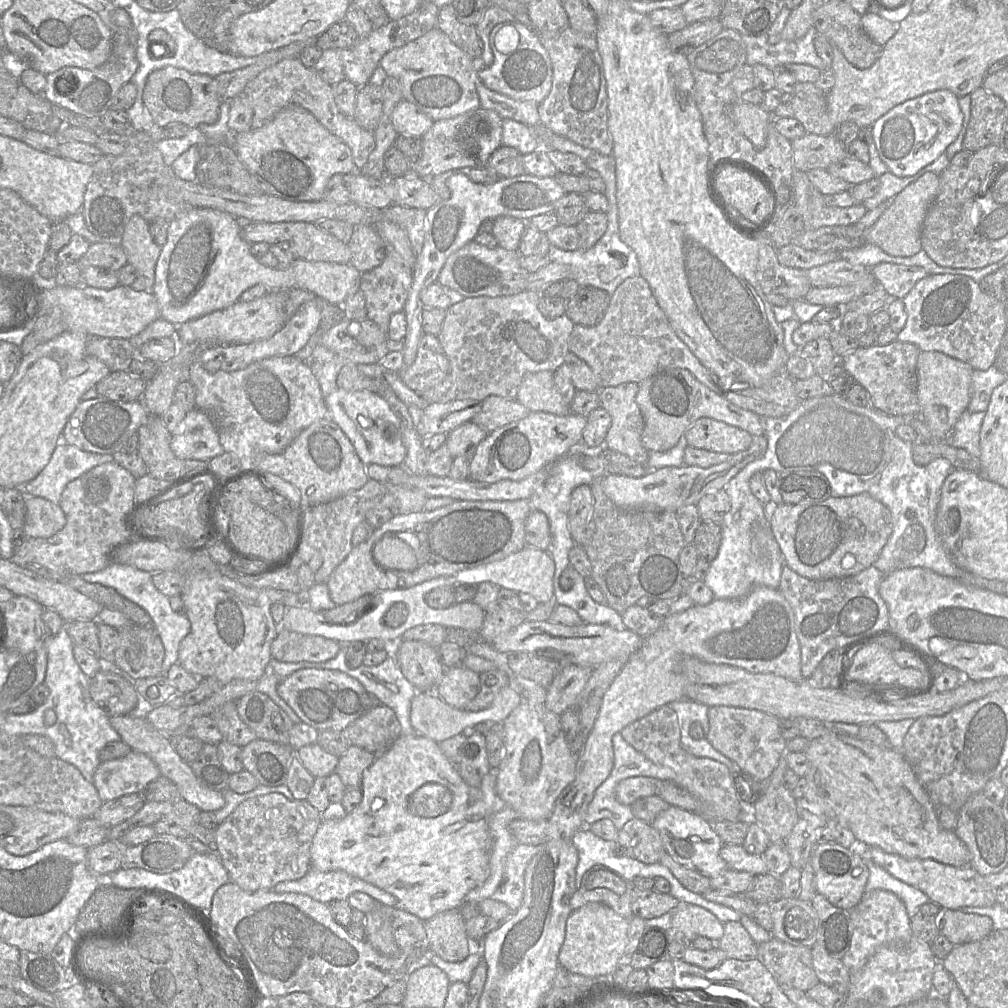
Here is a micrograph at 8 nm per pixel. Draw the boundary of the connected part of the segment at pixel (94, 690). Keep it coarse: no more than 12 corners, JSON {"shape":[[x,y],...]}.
{"shape":[[106,669],[90,678],[89,692],[109,718],[138,704],[134,685]]}

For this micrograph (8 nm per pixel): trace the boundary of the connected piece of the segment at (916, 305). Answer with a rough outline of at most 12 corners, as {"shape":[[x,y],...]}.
{"shape":[[963,275],[919,280],[899,342],[986,371],[1003,305]]}

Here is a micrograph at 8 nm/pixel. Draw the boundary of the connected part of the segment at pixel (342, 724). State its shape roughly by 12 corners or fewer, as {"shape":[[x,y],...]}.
{"shape":[[300,669],[278,695],[316,730],[344,731],[372,696],[339,670]]}

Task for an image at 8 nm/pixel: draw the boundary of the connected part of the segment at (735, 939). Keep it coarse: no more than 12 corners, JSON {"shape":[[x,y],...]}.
{"shape":[[727,922],[716,946],[727,958],[759,959],[757,944],[740,922]]}

